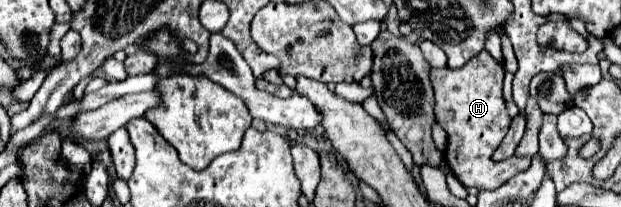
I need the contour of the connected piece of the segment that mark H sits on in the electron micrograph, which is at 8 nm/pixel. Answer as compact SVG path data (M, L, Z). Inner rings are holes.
M486 49L472 57L462 69L444 67L430 71L430 81L436 93L434 113L442 129L448 133L448 149L444 159L450 165L454 177L466 187L496 189L512 175L528 169L528 157L510 157L498 163L492 161L492 153L504 139L512 121L502 99L502 79L504 67L496 63L496 59Z

